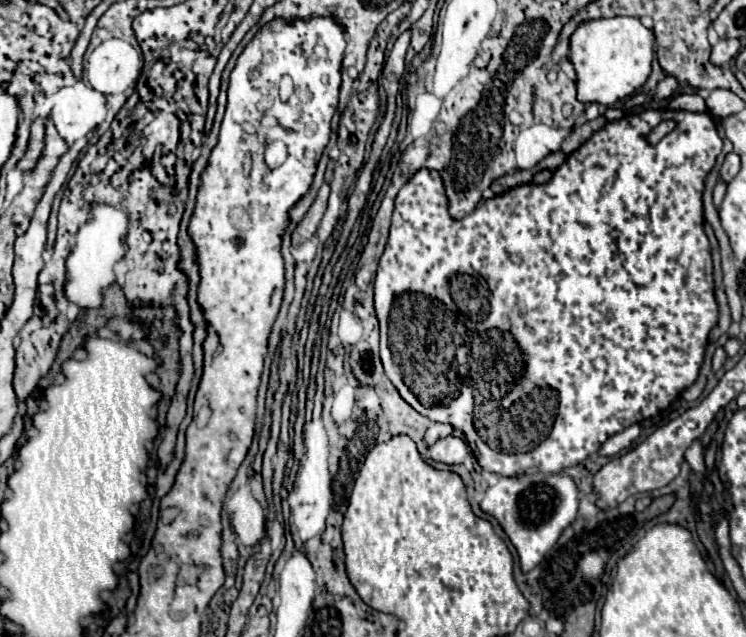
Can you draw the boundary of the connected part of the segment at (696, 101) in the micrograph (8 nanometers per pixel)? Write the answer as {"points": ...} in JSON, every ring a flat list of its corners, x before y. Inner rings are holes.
{"points":[[677,94,669,102,671,110,689,110,689,112,705,112,705,100,699,94]]}

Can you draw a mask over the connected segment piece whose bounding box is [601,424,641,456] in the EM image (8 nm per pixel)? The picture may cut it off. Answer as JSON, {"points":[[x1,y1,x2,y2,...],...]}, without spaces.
{"points":[[639,424,629,426,627,430,611,436,611,438,601,446,601,456,615,456,615,454,619,454,621,450,629,448,629,446,637,440,637,436,640,435,641,427]]}

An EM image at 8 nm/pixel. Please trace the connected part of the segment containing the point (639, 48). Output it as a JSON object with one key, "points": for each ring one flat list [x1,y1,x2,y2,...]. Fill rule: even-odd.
{"points":[[613,16,579,24,569,38,569,60,577,72,577,100,581,104,597,102,611,106,631,96,651,74,653,44,653,32,647,30,639,18]]}

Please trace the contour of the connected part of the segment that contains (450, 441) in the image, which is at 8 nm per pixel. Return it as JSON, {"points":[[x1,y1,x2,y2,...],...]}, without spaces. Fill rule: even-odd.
{"points":[[447,436,439,442,435,442,429,448,429,456,433,462,443,462,447,466,455,466,455,464,463,464,465,456,469,454,467,444,459,438,459,436]]}

